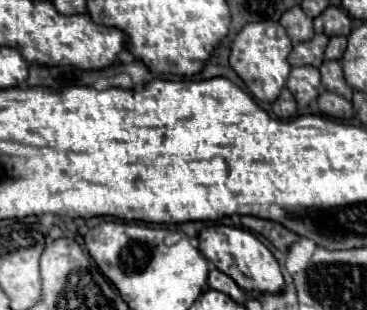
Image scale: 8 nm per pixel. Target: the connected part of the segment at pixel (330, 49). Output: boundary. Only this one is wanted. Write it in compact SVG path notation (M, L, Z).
M331 36L329 44L325 48L325 60L341 60L345 46L347 46L345 36Z

